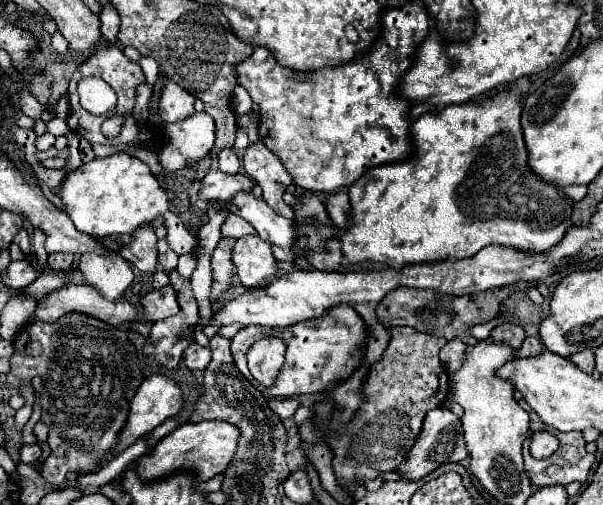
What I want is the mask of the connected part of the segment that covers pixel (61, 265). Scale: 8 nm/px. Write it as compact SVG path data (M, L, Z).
M52 253L52 255L48 255L48 265L56 273L68 273L72 259L74 257L70 253Z

